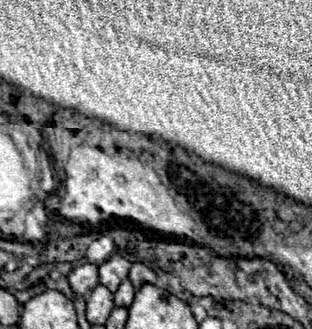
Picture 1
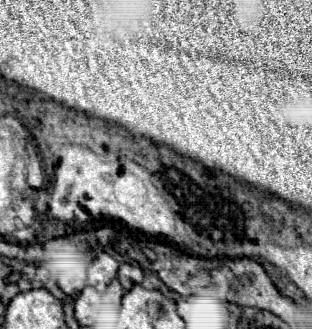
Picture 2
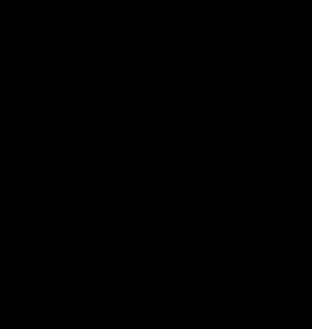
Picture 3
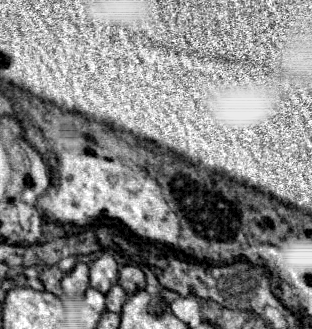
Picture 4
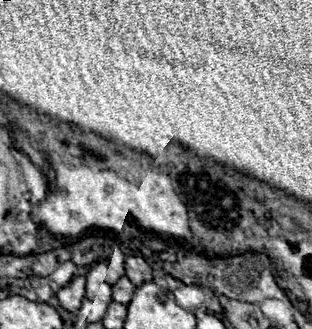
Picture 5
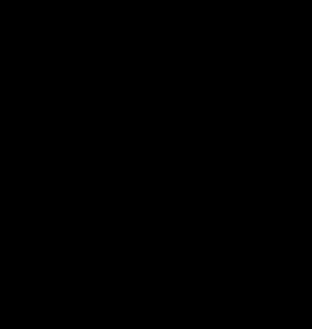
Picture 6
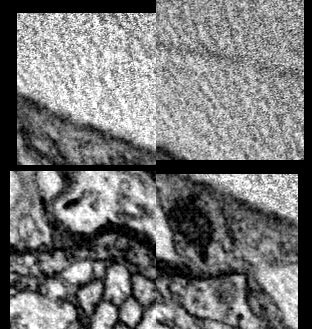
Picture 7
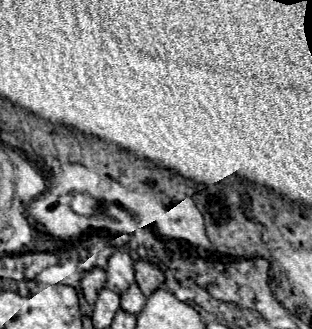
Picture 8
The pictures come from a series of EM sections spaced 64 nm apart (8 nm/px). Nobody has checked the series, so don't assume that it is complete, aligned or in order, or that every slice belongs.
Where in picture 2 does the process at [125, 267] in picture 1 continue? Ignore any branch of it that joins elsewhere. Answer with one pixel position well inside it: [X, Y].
[103, 269]

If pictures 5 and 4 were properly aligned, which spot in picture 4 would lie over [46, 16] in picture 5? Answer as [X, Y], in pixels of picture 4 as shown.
[51, 6]

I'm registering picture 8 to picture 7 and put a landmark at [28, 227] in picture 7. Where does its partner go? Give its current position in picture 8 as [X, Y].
[7, 229]

